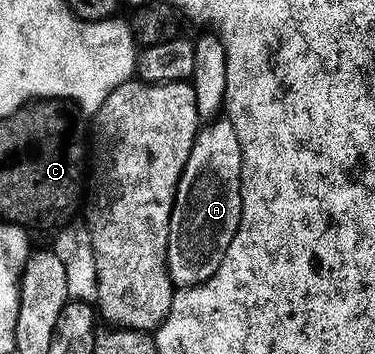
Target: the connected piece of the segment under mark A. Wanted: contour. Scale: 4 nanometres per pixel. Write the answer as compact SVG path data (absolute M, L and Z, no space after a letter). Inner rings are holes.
M219 118L204 127L195 140L186 166L185 191L177 212L177 246L179 242L179 276L187 280L196 276L196 281L206 282L214 278L227 258L232 242L243 226L243 140L230 119Z

